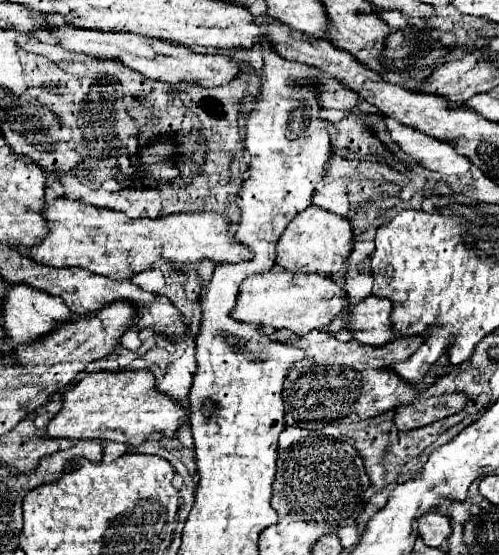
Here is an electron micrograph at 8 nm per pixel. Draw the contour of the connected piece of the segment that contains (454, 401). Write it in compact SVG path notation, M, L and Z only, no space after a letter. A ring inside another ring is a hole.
M451 393L451 395L441 395L441 397L431 397L423 401L415 401L413 407L401 405L395 411L395 425L401 431L411 431L425 427L429 423L435 423L439 419L445 419L453 413L459 413L467 405L467 395L463 393Z

